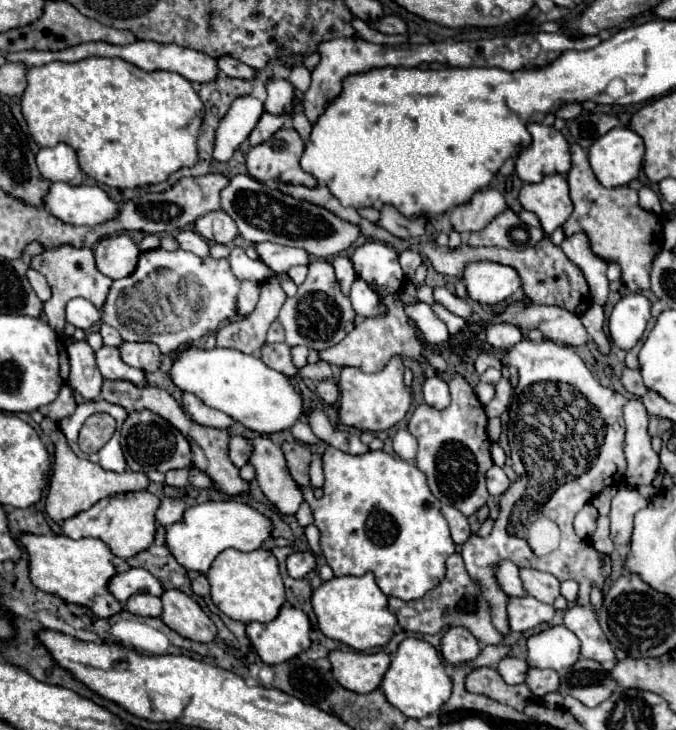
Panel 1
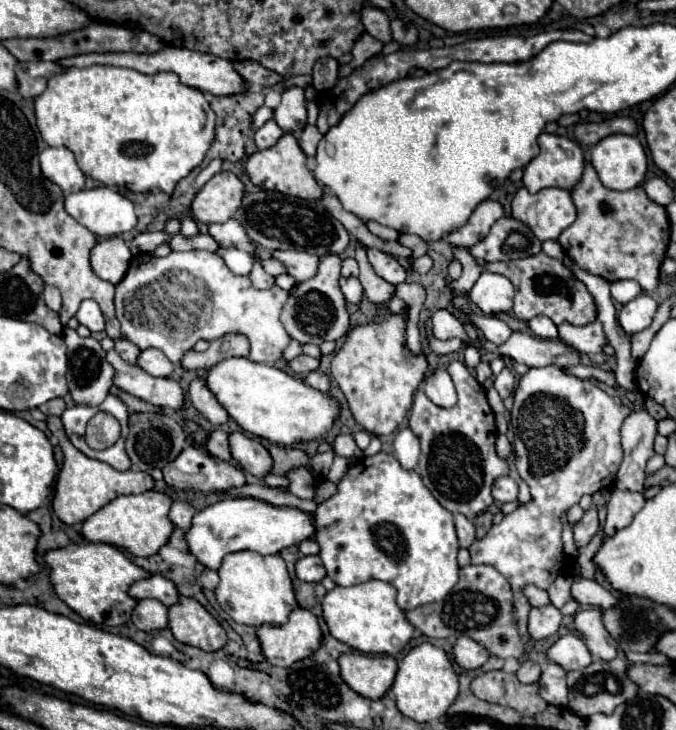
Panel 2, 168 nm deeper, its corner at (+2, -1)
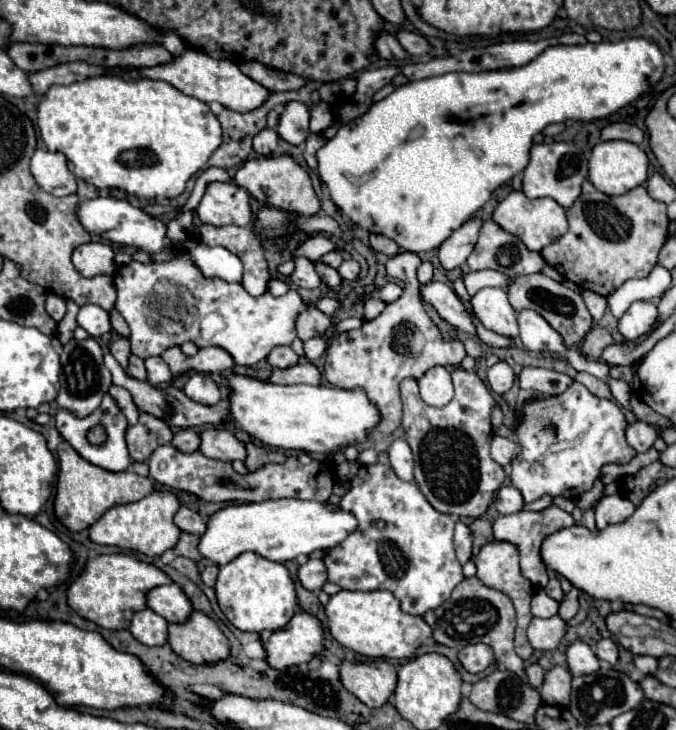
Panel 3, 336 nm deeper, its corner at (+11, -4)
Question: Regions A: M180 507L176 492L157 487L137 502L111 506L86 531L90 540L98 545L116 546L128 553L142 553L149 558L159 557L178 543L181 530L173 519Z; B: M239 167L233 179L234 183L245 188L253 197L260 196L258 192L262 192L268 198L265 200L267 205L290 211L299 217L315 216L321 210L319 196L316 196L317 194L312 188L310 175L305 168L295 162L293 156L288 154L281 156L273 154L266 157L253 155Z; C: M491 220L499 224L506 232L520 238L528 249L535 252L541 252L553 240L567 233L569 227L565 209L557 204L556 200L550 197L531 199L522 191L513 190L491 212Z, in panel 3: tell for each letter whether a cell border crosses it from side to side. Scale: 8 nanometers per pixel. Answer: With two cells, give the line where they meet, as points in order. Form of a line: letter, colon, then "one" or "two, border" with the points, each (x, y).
A: one
B: one
C: one

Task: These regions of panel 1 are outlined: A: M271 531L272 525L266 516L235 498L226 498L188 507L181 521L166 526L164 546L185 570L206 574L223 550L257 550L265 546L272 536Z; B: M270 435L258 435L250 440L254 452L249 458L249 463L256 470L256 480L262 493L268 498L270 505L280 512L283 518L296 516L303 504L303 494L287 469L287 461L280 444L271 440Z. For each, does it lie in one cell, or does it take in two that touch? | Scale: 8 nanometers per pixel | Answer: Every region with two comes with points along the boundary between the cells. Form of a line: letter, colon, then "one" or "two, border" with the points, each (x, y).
A: one
B: one

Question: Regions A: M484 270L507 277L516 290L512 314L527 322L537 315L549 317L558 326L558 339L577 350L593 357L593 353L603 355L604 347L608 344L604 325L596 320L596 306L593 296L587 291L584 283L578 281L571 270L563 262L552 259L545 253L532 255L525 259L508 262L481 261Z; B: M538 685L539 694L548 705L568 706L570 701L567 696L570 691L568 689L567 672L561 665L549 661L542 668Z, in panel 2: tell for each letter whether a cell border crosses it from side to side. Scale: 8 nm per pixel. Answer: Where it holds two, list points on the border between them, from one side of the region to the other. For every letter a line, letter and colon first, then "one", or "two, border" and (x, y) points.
A: two, border (596, 320), (582, 325), (561, 323), (558, 326)
B: one

